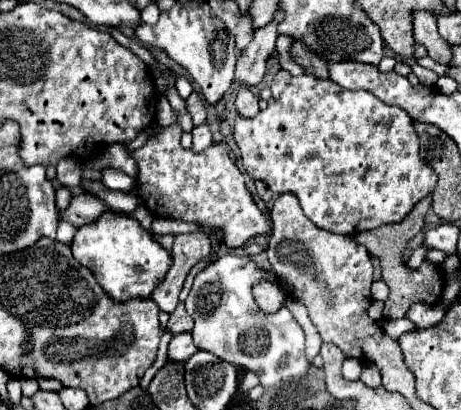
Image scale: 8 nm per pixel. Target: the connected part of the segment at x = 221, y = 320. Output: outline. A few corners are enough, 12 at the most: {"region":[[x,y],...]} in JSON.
{"region":[[226,253],[184,305],[198,349],[260,385],[306,375],[304,331],[258,309],[266,273]]}

